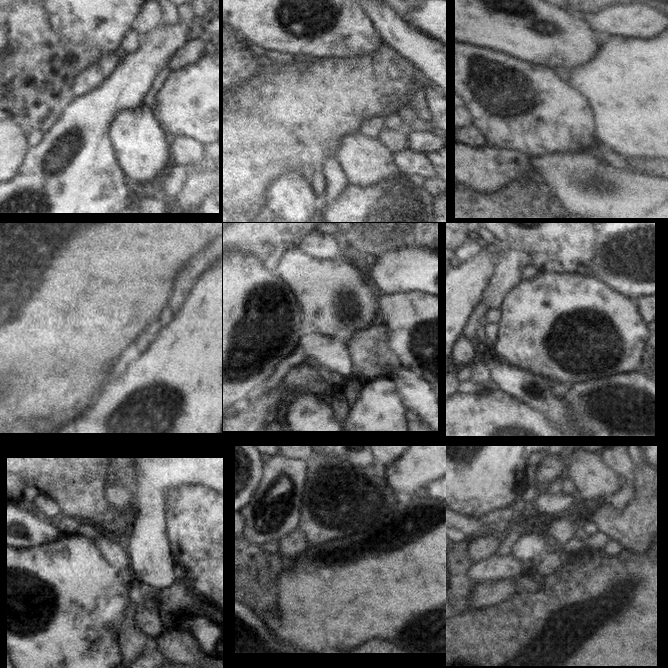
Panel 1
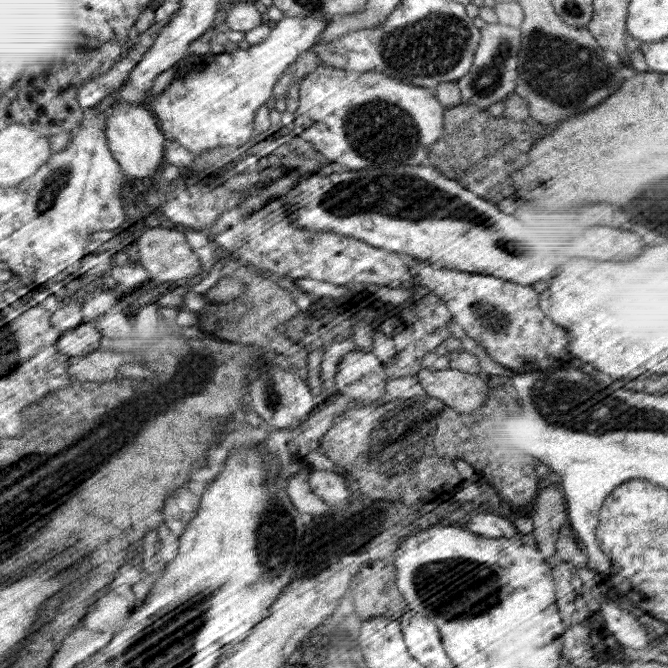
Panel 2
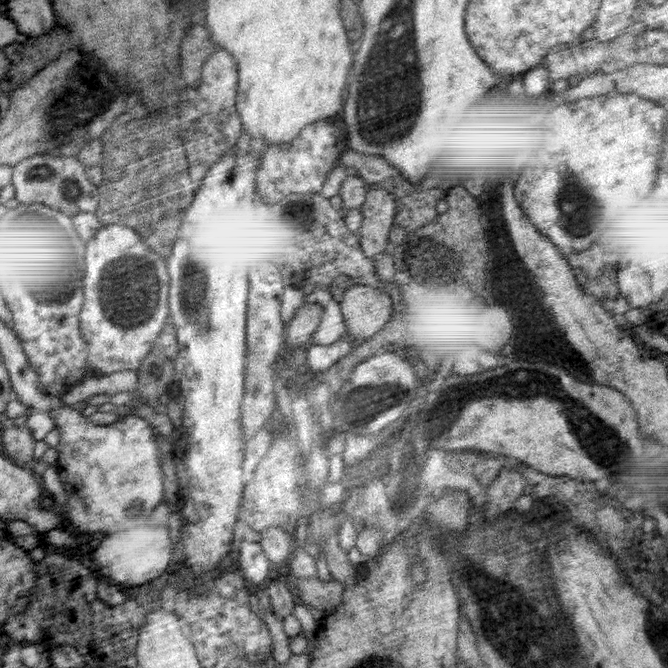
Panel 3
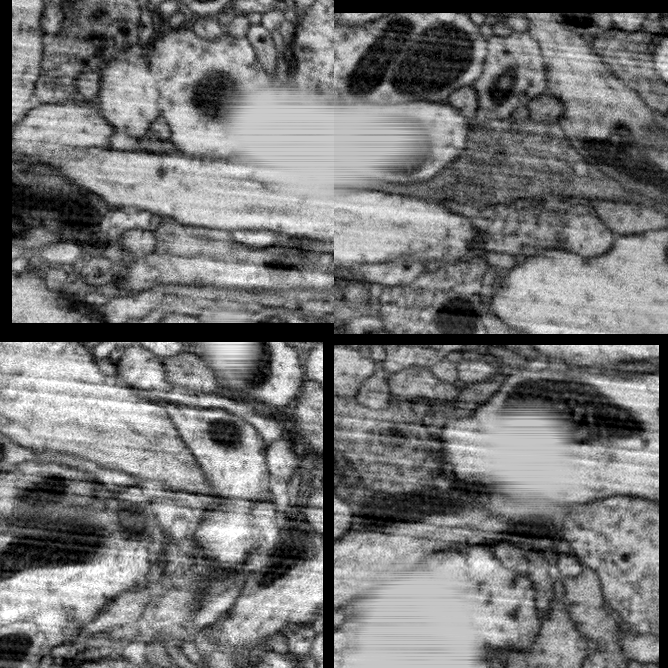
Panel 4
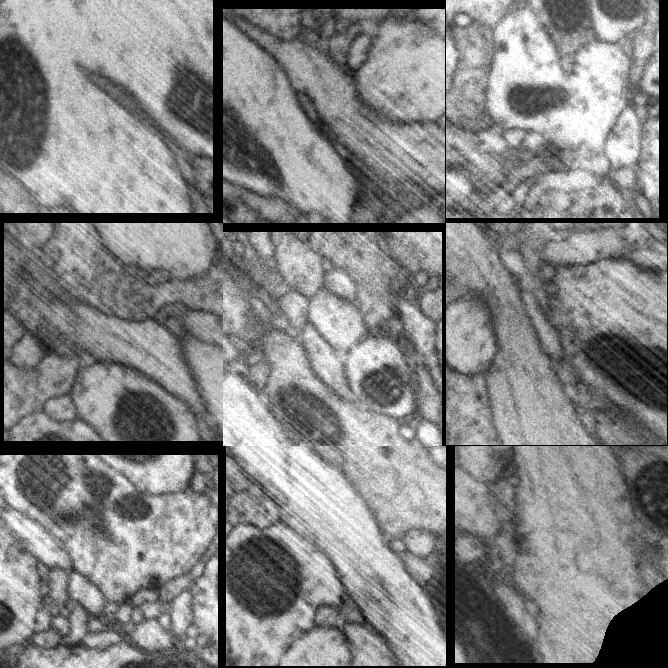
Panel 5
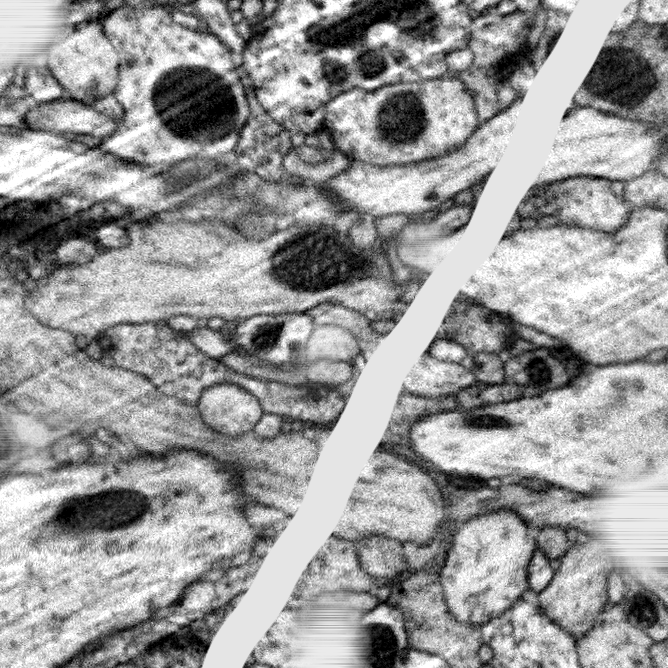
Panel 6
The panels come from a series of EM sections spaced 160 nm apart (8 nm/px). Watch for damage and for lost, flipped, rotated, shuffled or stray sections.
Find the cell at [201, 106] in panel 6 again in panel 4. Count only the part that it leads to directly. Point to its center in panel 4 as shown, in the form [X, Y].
[215, 100]

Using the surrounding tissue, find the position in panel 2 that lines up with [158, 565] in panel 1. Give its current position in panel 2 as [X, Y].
[597, 553]

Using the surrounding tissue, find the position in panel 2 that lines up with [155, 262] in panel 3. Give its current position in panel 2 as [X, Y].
[417, 160]

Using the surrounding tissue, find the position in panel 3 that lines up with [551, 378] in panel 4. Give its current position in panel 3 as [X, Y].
[353, 106]

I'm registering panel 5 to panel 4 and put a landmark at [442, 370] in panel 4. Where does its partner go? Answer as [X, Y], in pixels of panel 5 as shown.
[266, 242]

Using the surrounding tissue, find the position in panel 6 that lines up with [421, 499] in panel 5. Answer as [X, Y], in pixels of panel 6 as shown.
[145, 272]

